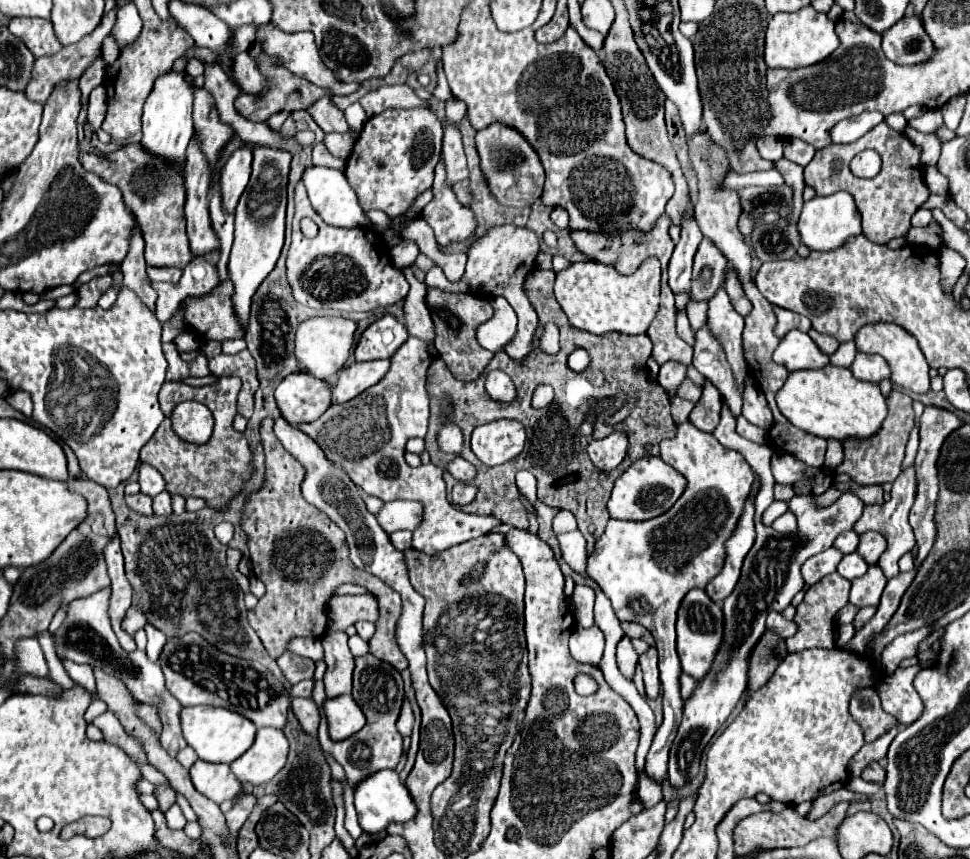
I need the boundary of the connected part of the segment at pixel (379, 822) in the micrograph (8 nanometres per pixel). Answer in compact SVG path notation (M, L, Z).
M392 769L376 771L374 775L368 775L360 783L356 783L354 807L356 807L356 813L358 813L358 823L364 829L364 833L368 833L368 835L384 831L390 823L409 821L416 815L416 805L410 797L408 789L404 787L404 783L400 783L398 773L392 771Z

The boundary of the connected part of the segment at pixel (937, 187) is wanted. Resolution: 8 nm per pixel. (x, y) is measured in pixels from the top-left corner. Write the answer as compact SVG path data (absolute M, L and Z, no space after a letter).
M937 166L925 167L924 182L932 194L942 194L948 192L948 179L940 173Z

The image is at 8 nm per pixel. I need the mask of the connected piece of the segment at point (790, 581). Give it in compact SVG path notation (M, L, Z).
M722 397L722 419L718 427L714 429L714 437L730 449L736 449L744 455L744 459L750 463L750 467L760 475L760 491L755 499L754 524L756 530L756 541L752 545L752 551L744 559L742 575L732 591L732 595L724 601L724 637L722 647L718 647L718 655L714 657L714 667L710 667L710 675L706 679L700 679L694 693L684 701L684 715L682 723L678 727L678 735L674 737L674 747L670 749L670 763L668 763L668 777L672 785L682 785L690 777L698 773L700 757L708 741L714 737L714 733L720 729L720 725L728 719L732 709L736 707L742 691L748 683L748 663L754 647L758 645L758 639L762 639L766 631L766 617L770 611L784 611L792 597L804 587L804 579L800 575L802 563L832 547L834 539L842 533L852 529L852 525L862 515L864 502L856 495L846 492L838 497L836 503L830 507L818 509L812 505L812 495L803 494L794 496L788 503L798 522L798 533L796 541L784 541L784 537L762 523L762 515L768 506L774 501L774 477L771 472L772 451L766 445L752 443L748 439L736 433L736 417L732 415L726 399Z

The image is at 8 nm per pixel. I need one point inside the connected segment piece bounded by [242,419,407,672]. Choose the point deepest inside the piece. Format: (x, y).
(278, 521)

